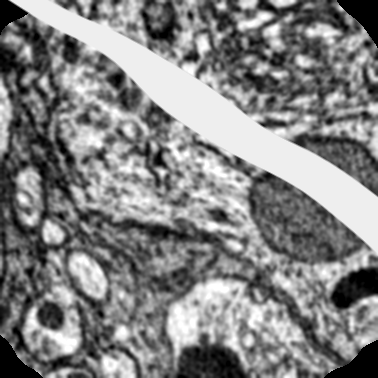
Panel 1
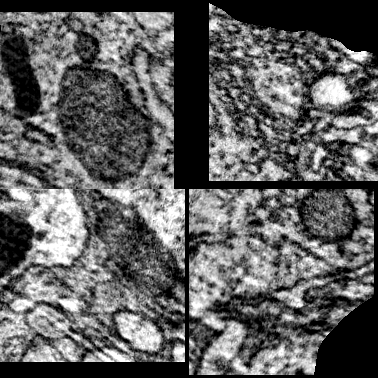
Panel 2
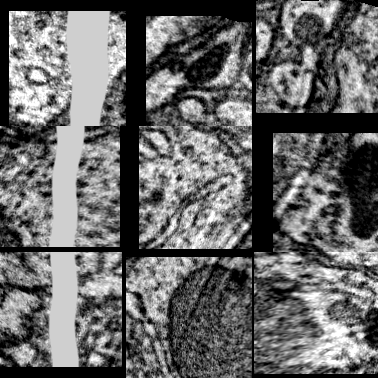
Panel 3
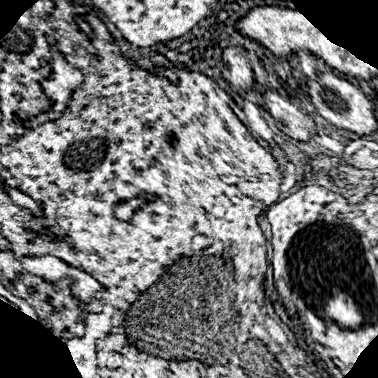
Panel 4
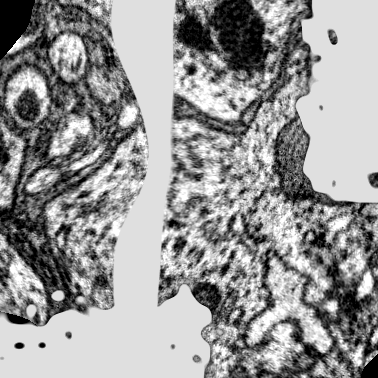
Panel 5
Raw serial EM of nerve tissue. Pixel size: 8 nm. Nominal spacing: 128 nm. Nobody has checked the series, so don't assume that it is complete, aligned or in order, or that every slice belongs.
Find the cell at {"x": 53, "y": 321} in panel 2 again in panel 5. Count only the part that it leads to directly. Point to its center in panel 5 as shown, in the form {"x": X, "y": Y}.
{"x": 67, "y": 55}

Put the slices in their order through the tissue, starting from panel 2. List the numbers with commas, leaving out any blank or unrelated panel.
2, 1, 3, 5, 4

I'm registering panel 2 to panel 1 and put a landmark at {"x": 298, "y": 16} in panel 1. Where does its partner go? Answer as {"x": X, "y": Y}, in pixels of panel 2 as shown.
{"x": 298, "y": 95}

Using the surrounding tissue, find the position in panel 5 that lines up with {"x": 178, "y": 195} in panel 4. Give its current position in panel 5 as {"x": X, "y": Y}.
{"x": 234, "y": 209}

